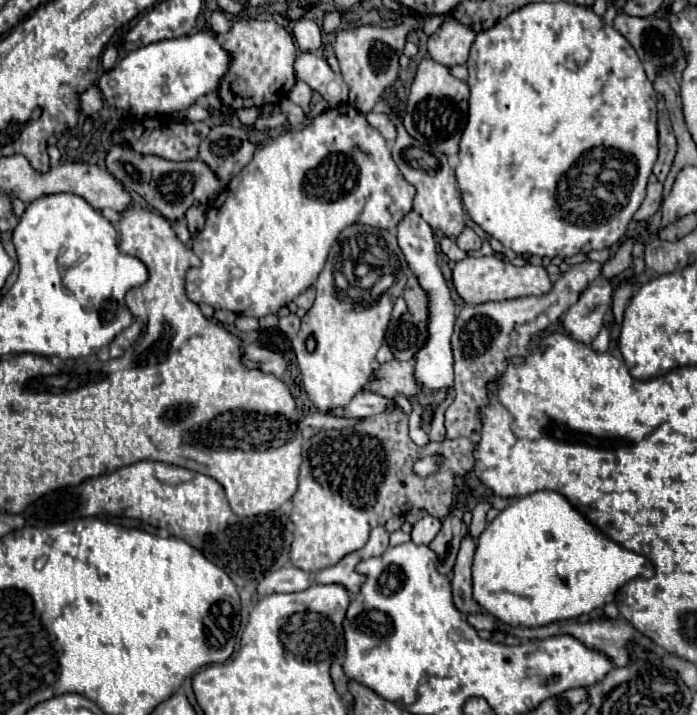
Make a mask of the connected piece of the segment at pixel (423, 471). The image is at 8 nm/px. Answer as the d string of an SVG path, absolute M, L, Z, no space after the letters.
M424 457L424 459L416 461L414 471L416 471L418 475L422 475L422 477L426 477L426 475L434 473L434 471L436 471L436 459L434 459L434 457Z

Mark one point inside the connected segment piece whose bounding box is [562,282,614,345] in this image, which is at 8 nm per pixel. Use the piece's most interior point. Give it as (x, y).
(583, 320)

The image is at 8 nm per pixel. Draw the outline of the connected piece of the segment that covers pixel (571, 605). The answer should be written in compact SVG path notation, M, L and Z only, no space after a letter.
M536 491L528 497L522 497L518 499L516 503L508 505L504 511L500 511L500 515L486 525L486 529L482 531L482 535L478 537L476 541L476 555L474 555L474 565L472 565L472 579L474 579L474 601L490 615L494 615L496 619L504 621L506 625L520 625L520 627L542 627L542 625L550 625L550 623L556 623L556 621L564 621L564 619L574 619L574 617L580 617L584 613L590 613L592 609L596 607L604 607L606 603L612 603L614 601L614 595L616 591L628 583L630 579L634 577L652 577L654 575L654 567L650 565L650 561L634 551L628 551L624 549L622 545L614 543L612 539L608 539L606 535L602 535L596 527L592 527L582 515L580 511L576 511L568 501L566 497L562 497L560 493L556 491Z

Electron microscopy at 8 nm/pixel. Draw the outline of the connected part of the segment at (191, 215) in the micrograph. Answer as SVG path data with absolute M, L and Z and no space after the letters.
M190 207L186 213L186 223L188 223L188 229L192 235L198 233L198 229L202 229L202 225L204 225L204 209L202 207Z

